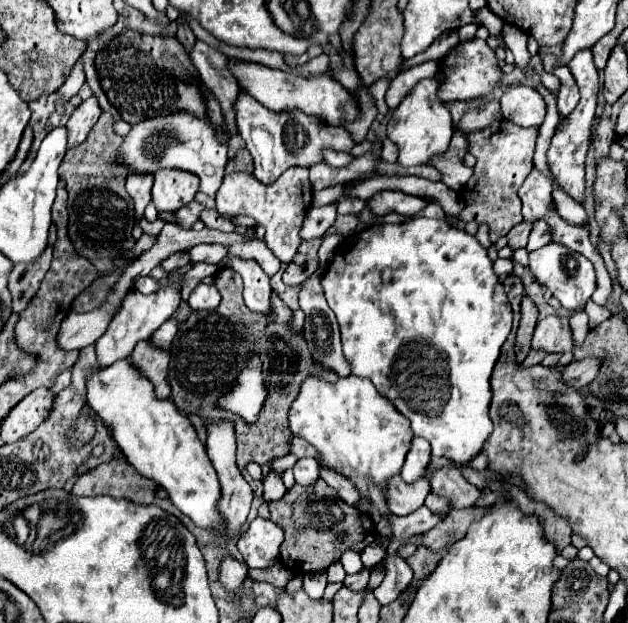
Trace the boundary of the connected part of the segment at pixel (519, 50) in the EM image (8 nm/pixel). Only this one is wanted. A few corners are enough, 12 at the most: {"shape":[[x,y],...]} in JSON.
{"shape":[[504,23],[504,47],[512,51],[514,63],[526,67],[530,53],[528,35],[516,25]]}

